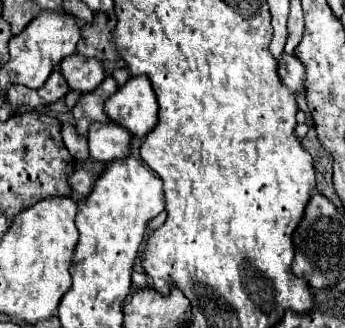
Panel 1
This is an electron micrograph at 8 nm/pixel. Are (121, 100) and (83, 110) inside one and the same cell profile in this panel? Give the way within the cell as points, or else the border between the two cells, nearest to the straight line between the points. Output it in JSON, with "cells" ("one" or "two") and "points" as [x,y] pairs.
{"cells":"two","points":[[109,122],[109,117],[106,115],[106,112],[104,111],[104,105],[105,102],[114,93],[116,93],[119,87]]}

